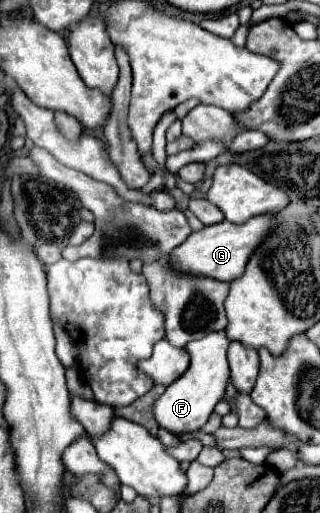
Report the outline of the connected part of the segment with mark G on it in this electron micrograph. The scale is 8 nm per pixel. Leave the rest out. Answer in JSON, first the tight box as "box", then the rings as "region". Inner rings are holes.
{"box":[168,212,278,282],"region":[[[278,212],[254,216],[254,218],[250,218],[246,224],[232,224],[232,222],[224,220],[224,222],[206,226],[206,228],[202,228],[200,232],[192,232],[184,244],[180,244],[178,248],[174,248],[174,252],[170,252],[168,262],[170,262],[172,268],[178,268],[180,272],[192,272],[192,274],[198,274],[198,276],[204,274],[204,276],[214,276],[216,280],[232,282],[232,280],[236,280],[236,278],[240,278],[240,276],[244,274],[244,268],[246,268],[250,256],[254,254],[254,250],[270,236],[270,232],[272,232],[270,228],[274,228],[274,216],[278,216]]]}

